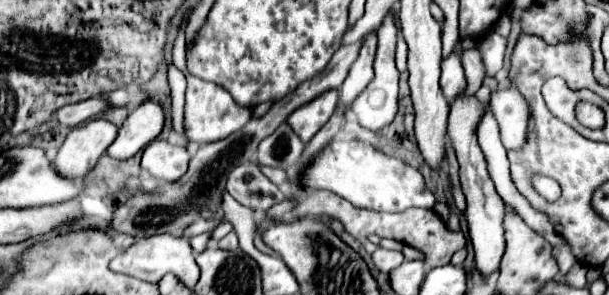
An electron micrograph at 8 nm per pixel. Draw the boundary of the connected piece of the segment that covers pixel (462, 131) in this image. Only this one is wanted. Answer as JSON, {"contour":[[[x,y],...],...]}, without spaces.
{"contour":[[[461,91],[455,101],[451,103],[451,113],[449,113],[449,127],[447,127],[447,135],[453,143],[457,161],[459,161],[459,179],[461,179],[461,189],[467,197],[467,223],[469,223],[469,235],[471,235],[471,243],[475,249],[475,261],[481,273],[489,275],[499,267],[499,261],[503,257],[505,251],[505,237],[503,237],[503,209],[505,203],[503,199],[497,195],[493,181],[489,177],[487,171],[487,161],[485,155],[477,143],[477,125],[483,117],[486,109],[489,107],[487,103],[477,101],[475,95],[465,95],[465,91]]]}

